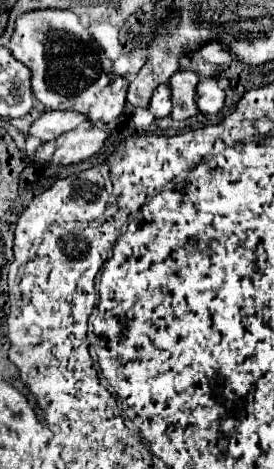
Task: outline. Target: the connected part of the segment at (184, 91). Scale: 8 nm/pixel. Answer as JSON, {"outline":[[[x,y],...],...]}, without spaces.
{"outline":[[[178,70],[170,80],[170,92],[172,92],[172,120],[186,120],[190,116],[198,114],[196,100],[194,100],[194,86],[200,82],[198,74],[192,70]]]}

